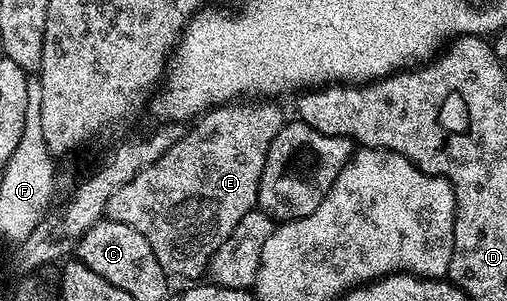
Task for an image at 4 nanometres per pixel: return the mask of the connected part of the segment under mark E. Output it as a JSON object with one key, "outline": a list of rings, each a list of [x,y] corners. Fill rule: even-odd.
{"outline":[[[236,101],[228,103],[221,107],[212,107],[210,111],[203,112],[184,130],[183,136],[171,149],[157,158],[153,164],[140,169],[131,181],[126,181],[125,185],[121,185],[119,189],[111,197],[109,197],[106,207],[106,218],[117,221],[121,225],[129,225],[133,229],[137,229],[137,233],[141,233],[141,237],[145,237],[145,241],[149,241],[149,245],[153,249],[153,253],[157,253],[157,261],[161,261],[161,265],[166,269],[168,276],[184,275],[185,278],[191,279],[187,281],[195,281],[199,274],[206,272],[211,265],[213,253],[217,253],[217,249],[227,238],[233,233],[233,229],[237,229],[237,225],[241,221],[241,217],[245,217],[245,213],[256,210],[259,201],[259,182],[261,181],[261,173],[265,169],[265,157],[269,153],[269,145],[273,141],[273,137],[277,137],[277,133],[283,128],[285,116],[283,111],[278,107],[275,101]]]}

